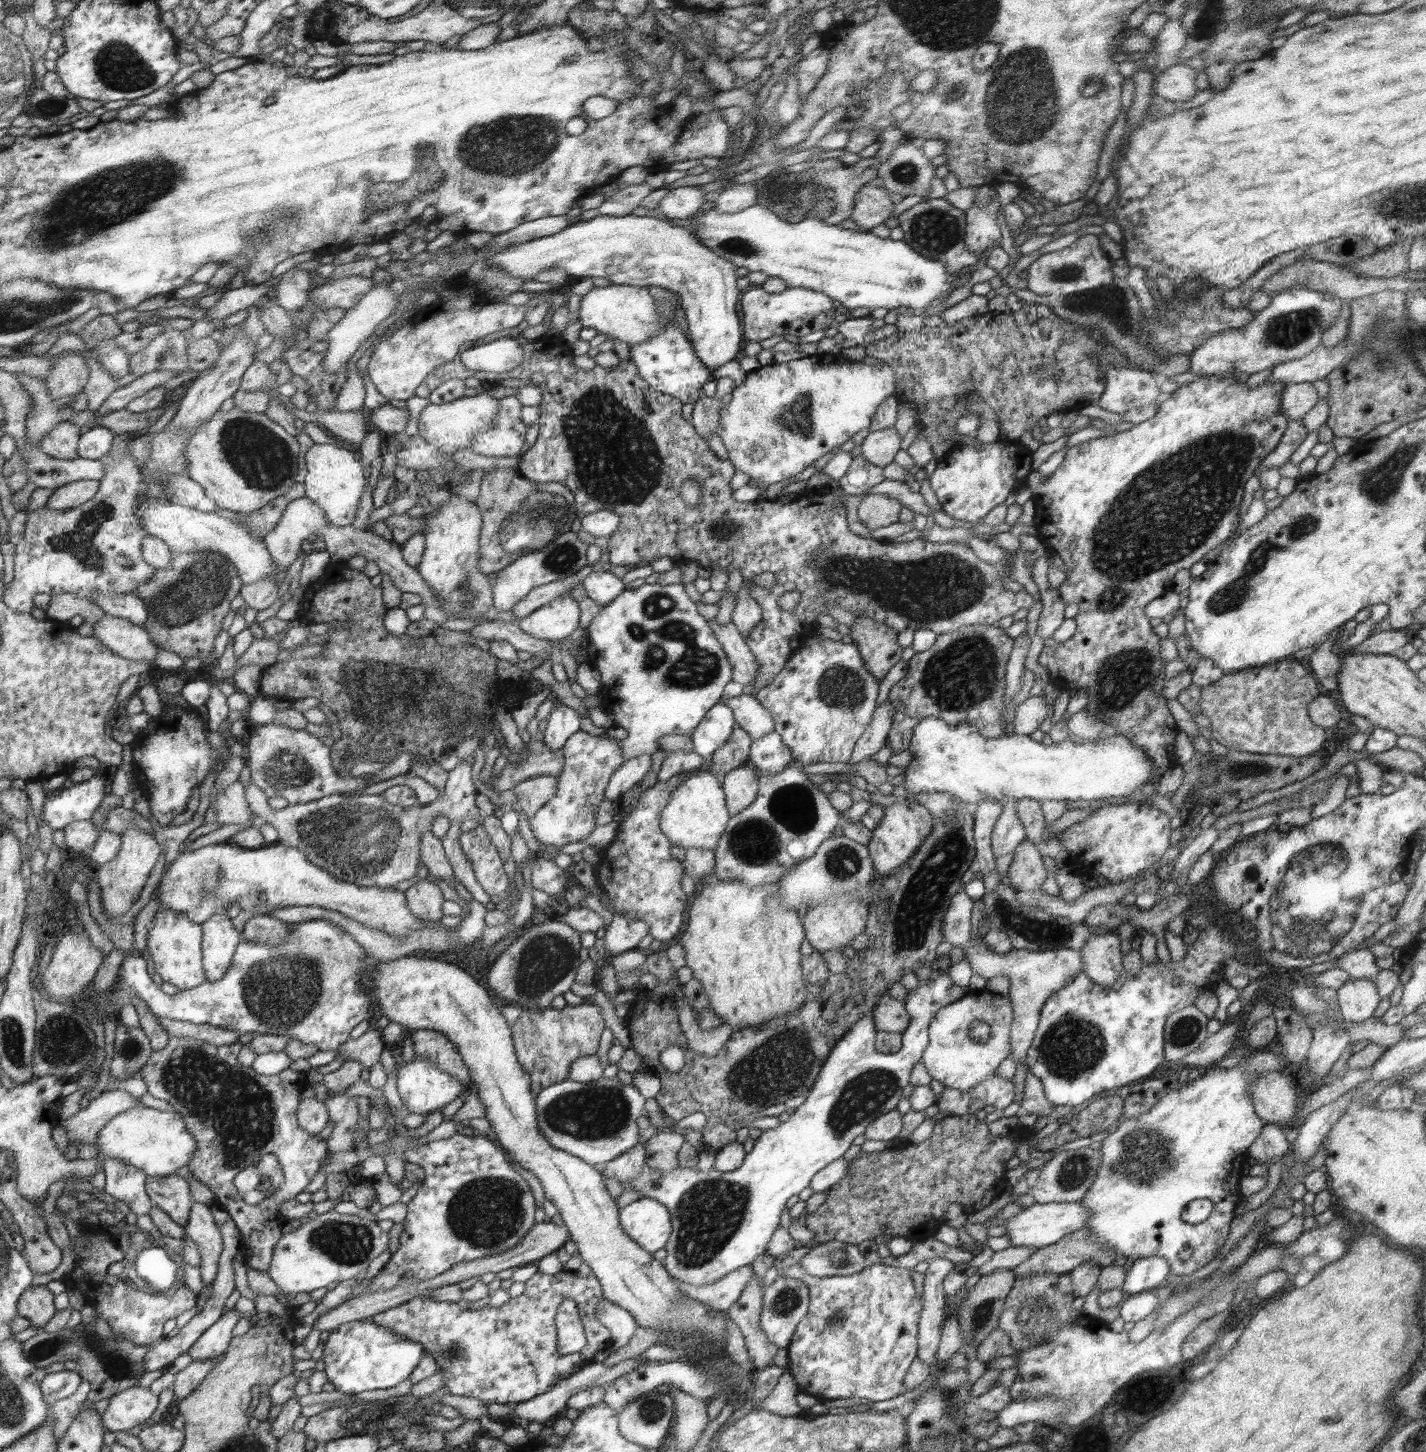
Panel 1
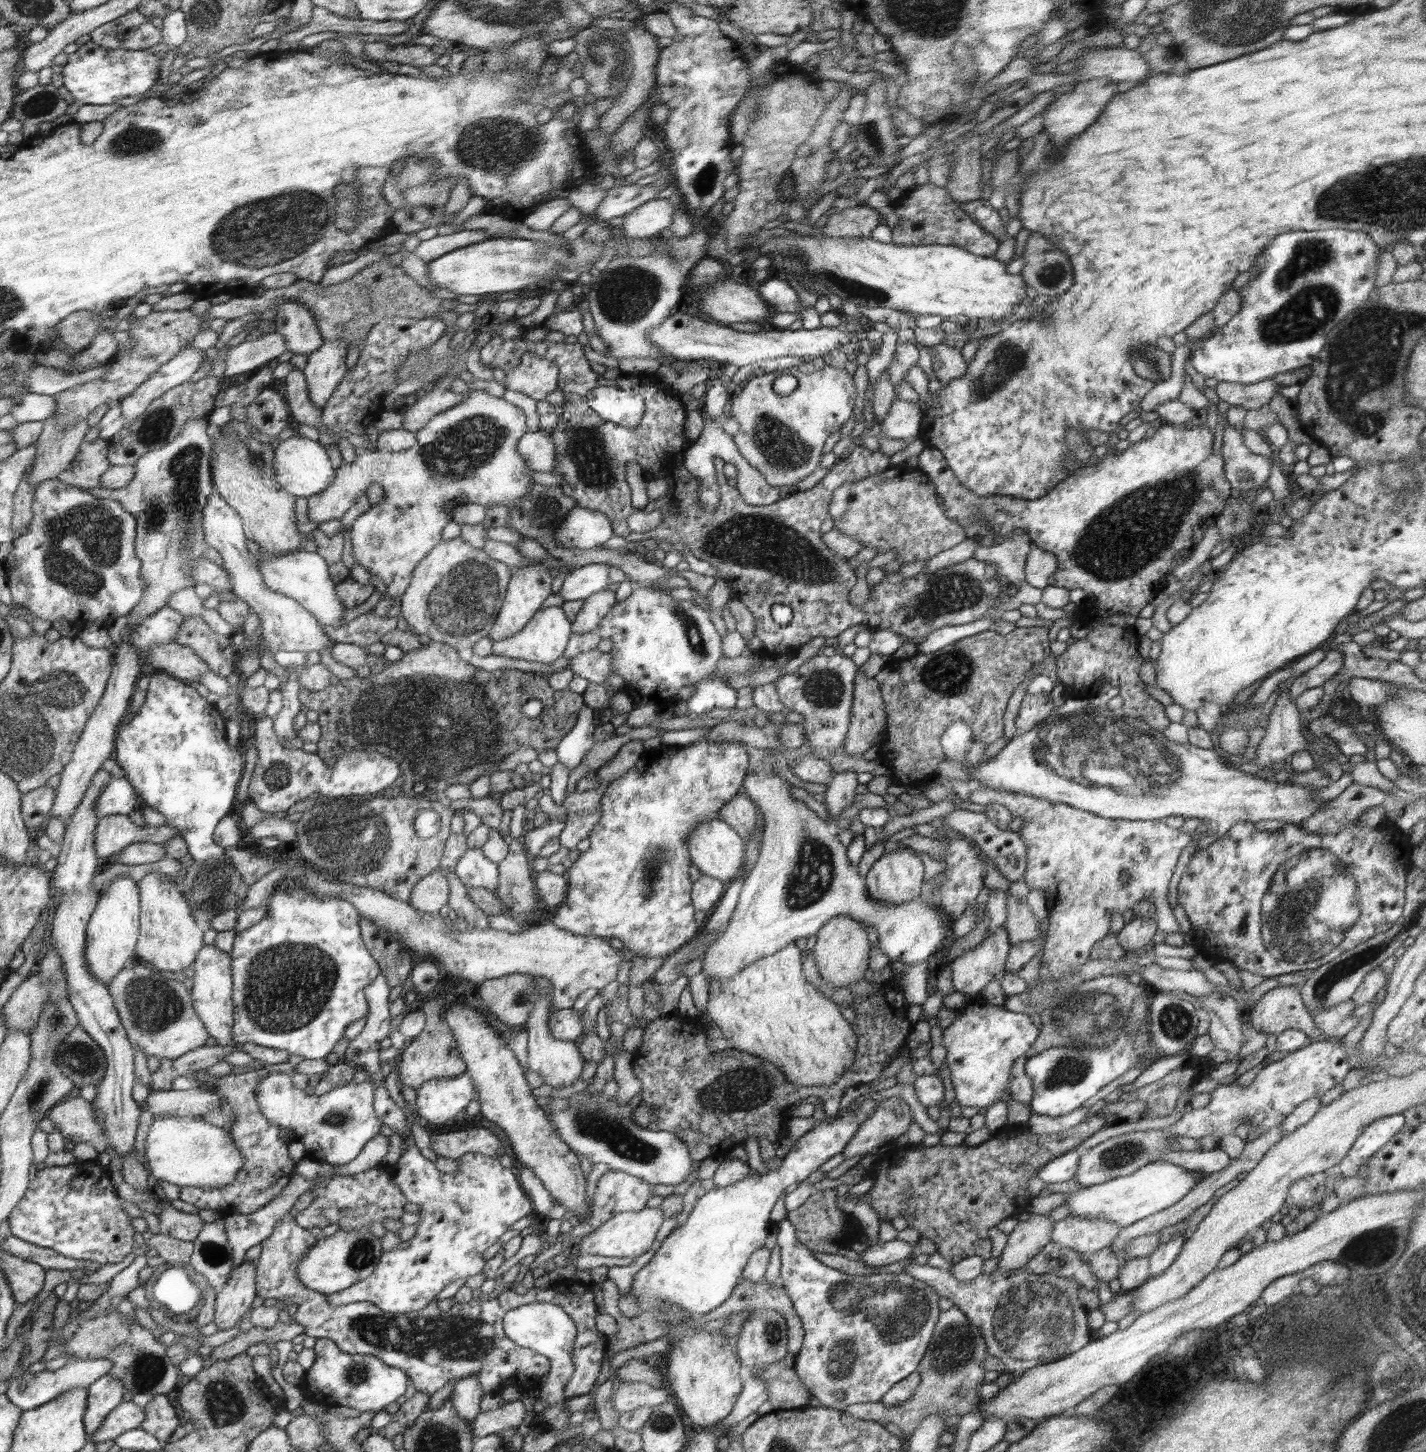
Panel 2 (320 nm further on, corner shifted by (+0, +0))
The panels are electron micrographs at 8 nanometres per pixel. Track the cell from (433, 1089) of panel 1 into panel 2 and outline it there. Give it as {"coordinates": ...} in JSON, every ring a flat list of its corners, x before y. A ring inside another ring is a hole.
{"coordinates":[[464,1075,432,1079,416,1091,414,1109,429,1123,444,1125,444,1122,460,1114,474,1098,476,1086,473,1077]]}

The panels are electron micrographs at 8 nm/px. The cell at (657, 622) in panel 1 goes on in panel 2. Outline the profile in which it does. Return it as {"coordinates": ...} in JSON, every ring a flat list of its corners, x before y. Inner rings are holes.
{"coordinates":[[636,586,624,601,618,601,613,610,596,628,601,639,610,639,614,644,612,668,624,679,624,690,636,706,655,704,658,712,674,708,677,695,685,686,694,686,715,675,718,660,722,658,722,642,707,610,694,606,689,600,676,600,670,593,660,593,651,587]]}

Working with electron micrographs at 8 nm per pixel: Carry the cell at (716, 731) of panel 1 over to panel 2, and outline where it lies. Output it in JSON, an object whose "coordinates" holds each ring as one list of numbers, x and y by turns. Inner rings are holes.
{"coordinates":[[714,675,695,686,694,694,686,700,693,716,704,717,713,708,735,708,737,691]]}

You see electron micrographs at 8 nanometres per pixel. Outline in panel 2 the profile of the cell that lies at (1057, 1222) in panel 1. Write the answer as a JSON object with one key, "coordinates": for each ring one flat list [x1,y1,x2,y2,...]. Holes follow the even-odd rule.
{"coordinates":[[1152,1162,1130,1176,1119,1176,1107,1180,1104,1184,1082,1187,1074,1193,1067,1194,1063,1205,1068,1206,1069,1215,1086,1220,1108,1220,1126,1228,1180,1202,1201,1181,1197,1174,1199,1171,1189,1171,1176,1164]]}

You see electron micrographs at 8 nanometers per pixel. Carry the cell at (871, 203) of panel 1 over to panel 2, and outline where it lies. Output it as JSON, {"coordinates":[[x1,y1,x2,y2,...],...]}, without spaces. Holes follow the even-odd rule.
{"coordinates":[[859,205,855,208,846,208,841,212,830,215,826,225,822,227,823,236,844,236,845,238,870,238,874,232,878,232,878,225,882,225,882,212,878,208,868,205]]}

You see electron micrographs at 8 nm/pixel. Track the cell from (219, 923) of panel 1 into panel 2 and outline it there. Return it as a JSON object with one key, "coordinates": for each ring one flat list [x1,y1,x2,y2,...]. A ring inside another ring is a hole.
{"coordinates":[[207,944,201,948,200,954,194,962,194,975,190,979,193,992,194,1008,201,1017,209,1036,214,1037,220,1046,235,1046,233,1041,233,1024,236,1022,236,1008,233,1005,233,969,232,957,222,951,216,944]]}

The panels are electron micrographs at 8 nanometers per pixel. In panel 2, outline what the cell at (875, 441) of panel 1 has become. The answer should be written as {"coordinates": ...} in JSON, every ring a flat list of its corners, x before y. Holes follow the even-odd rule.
{"coordinates":[[896,399,886,416,879,418,880,433,890,438,906,440,918,437,923,418,920,401]]}

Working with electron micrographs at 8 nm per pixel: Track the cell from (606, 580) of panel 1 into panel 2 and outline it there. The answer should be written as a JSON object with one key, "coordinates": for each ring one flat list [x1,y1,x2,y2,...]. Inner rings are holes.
{"coordinates":[[609,589,585,598,582,609,573,621,573,633,580,635,595,631,616,604,615,592]]}

